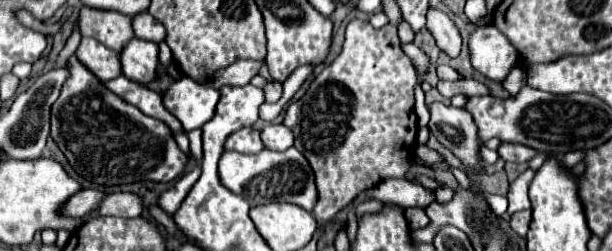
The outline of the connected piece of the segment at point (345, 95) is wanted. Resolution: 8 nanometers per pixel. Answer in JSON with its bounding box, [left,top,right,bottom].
[286,18,418,222]

